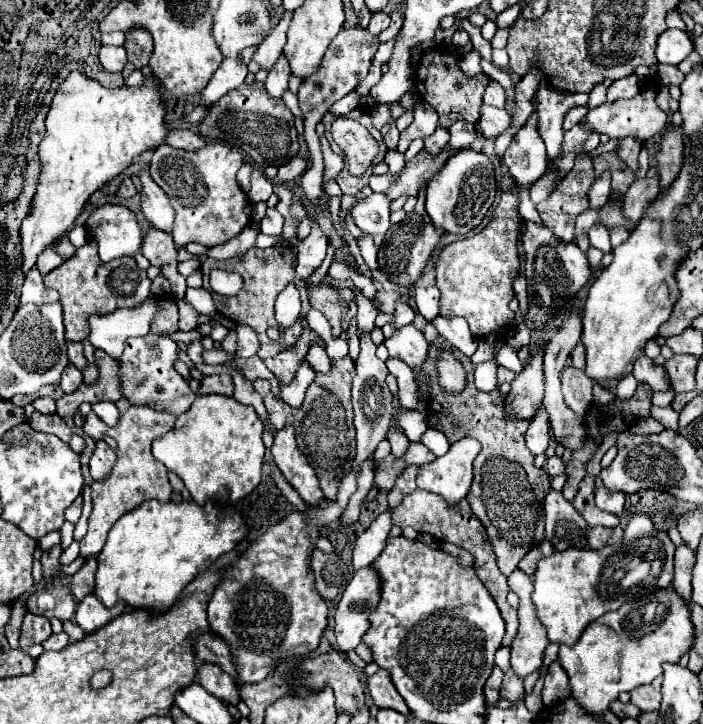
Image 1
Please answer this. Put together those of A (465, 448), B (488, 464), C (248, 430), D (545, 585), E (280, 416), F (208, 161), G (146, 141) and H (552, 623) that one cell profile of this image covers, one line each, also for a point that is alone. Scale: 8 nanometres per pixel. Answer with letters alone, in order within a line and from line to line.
A
B
C
D H
E
F
G

